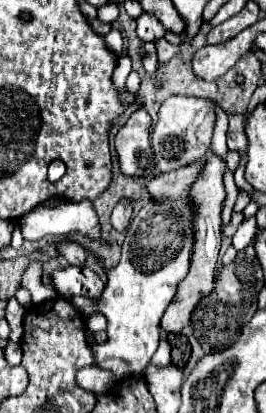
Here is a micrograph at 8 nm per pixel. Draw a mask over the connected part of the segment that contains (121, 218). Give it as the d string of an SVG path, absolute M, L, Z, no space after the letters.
M123 197L115 207L113 207L113 213L111 213L111 225L117 229L117 231L127 231L127 225L133 217L133 199L131 197Z

